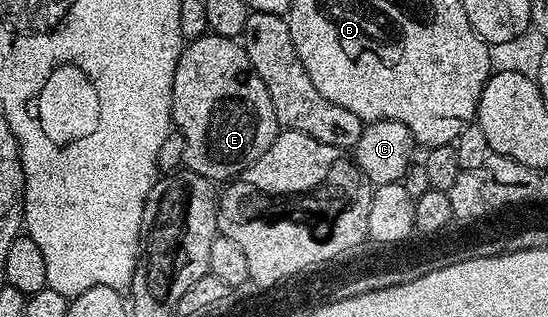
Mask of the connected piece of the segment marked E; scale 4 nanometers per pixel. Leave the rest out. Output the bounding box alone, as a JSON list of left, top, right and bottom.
[171,35,281,183]

